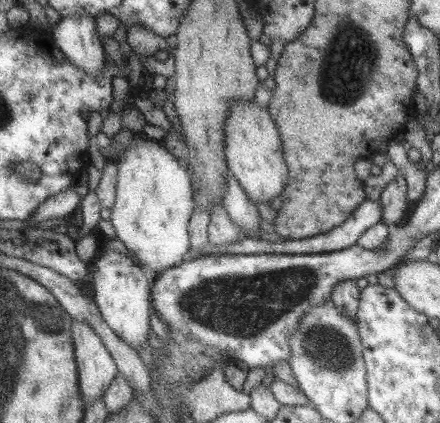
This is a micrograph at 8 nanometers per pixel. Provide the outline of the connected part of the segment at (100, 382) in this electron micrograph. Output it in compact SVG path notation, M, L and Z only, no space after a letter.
M73 320L73 344L75 345L75 360L77 361L78 378L80 392L84 397L86 407L92 402L98 400L98 397L103 397L106 389L116 376L118 376L118 368L108 348L102 343L98 334L87 324L81 321Z

